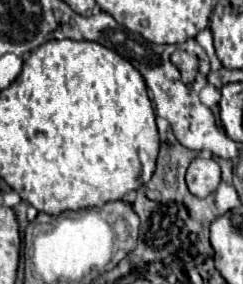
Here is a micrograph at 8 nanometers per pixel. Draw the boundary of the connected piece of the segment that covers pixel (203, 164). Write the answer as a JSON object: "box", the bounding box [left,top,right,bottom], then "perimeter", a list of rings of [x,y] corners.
{"box":[187,156,221,198],"perimeter":[[[197,156],[187,170],[187,186],[191,194],[205,198],[217,190],[221,184],[219,164],[209,156]]]}

